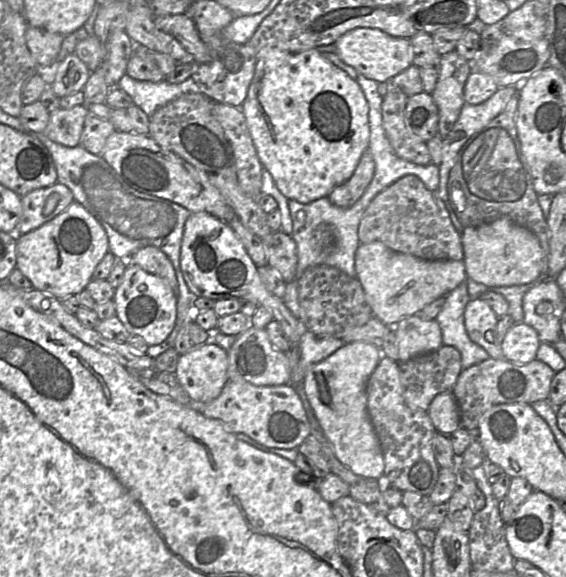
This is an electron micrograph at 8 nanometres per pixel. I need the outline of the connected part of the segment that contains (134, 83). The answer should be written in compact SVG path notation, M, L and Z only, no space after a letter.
M125 74L119 81L118 87L133 99L136 106L151 117L159 108L176 100L182 94L199 92L199 87L192 78L181 84L172 84L165 80L153 83L133 79Z

